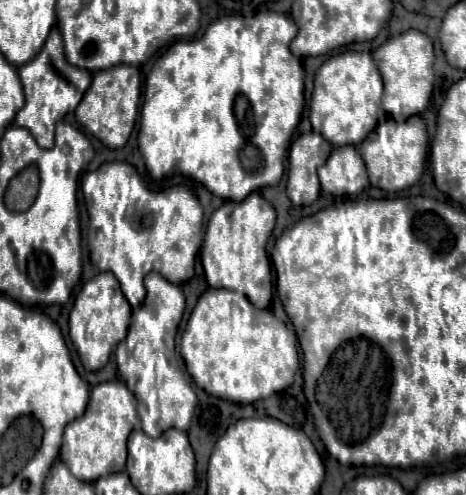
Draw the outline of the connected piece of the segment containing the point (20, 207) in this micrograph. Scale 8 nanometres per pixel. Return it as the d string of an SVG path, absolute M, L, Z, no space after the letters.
M24 169L20 171L8 185L4 203L10 211L26 211L36 199L38 193L38 171L36 169Z

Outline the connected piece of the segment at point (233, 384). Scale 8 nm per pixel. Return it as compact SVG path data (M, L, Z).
M208 289L196 303L186 331L182 333L179 351L194 383L208 395L232 401L254 403L268 395L274 395L294 383L298 371L298 351L294 331L268 309L256 309L244 295L230 289Z

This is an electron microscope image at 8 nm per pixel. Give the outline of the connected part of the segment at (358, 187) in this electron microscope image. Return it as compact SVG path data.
M354 145L336 149L324 167L318 169L322 193L344 201L360 195L369 186L364 161Z

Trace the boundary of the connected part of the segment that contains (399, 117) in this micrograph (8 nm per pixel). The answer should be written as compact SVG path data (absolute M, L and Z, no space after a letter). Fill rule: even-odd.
M406 31L402 35L390 37L372 53L376 67L380 69L384 81L382 109L396 121L406 121L412 115L424 113L428 107L432 85L434 85L434 49L432 41L422 31Z

